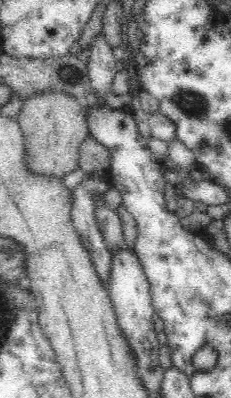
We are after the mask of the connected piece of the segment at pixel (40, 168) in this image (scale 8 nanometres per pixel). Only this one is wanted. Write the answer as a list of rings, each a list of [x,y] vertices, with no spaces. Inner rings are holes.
[[[46,89],[24,99],[16,119],[19,121],[25,145],[25,162],[32,173],[53,175],[61,179],[79,167],[81,143],[90,136],[86,104],[63,91]]]

